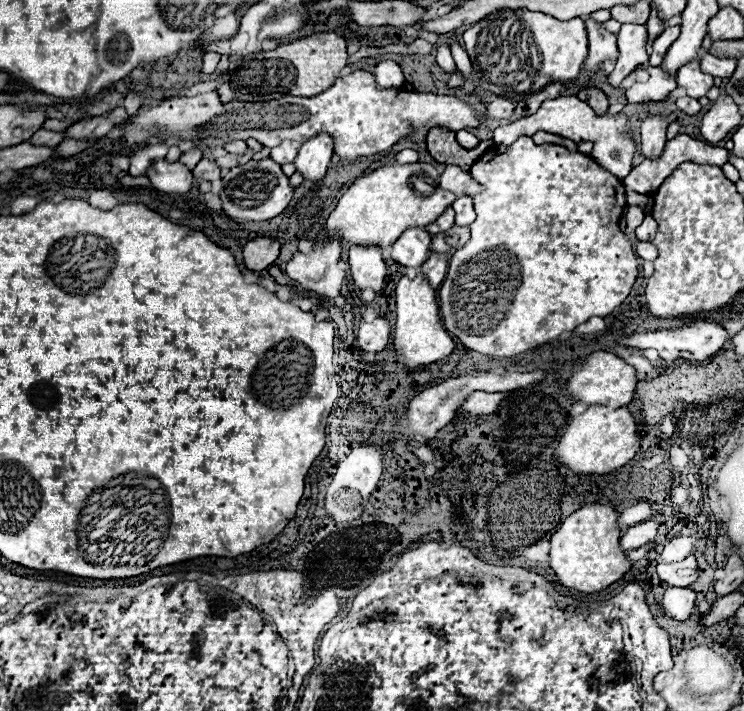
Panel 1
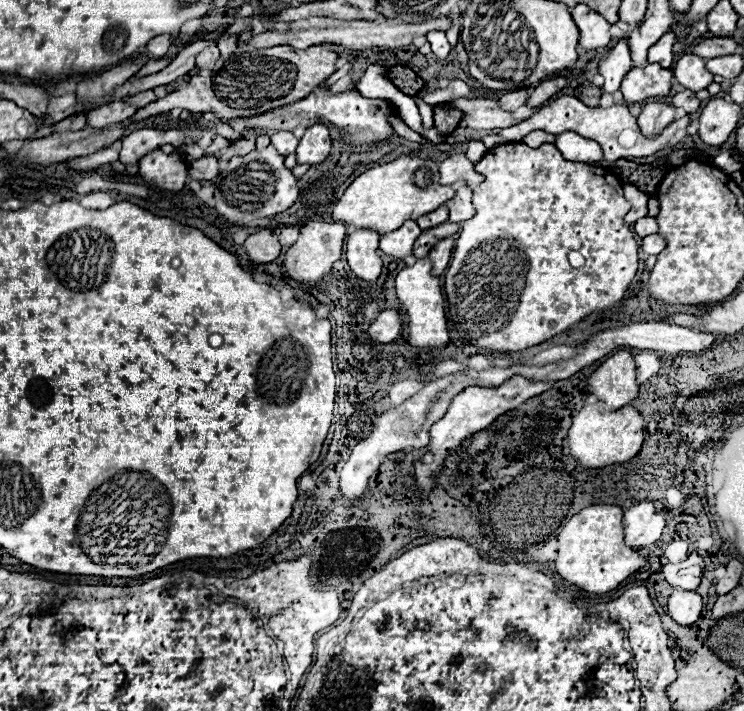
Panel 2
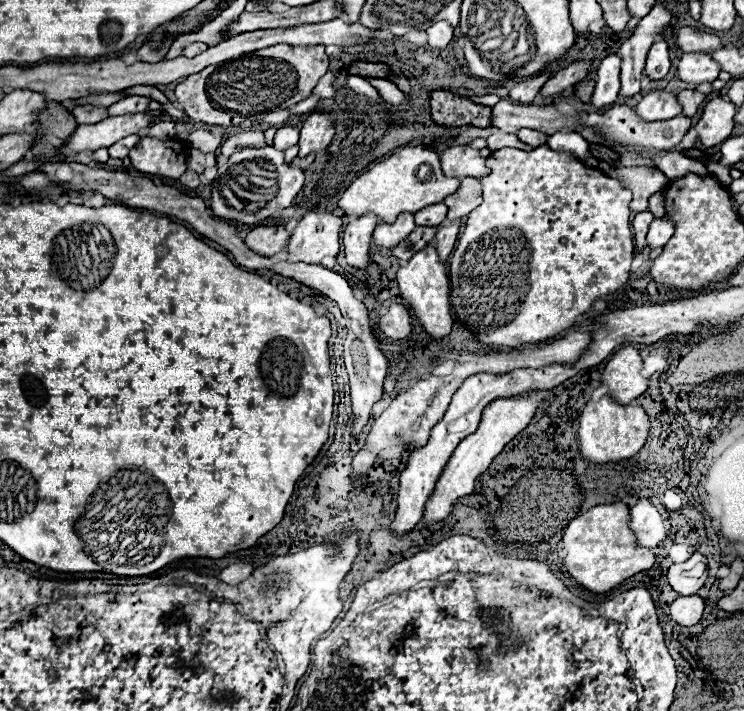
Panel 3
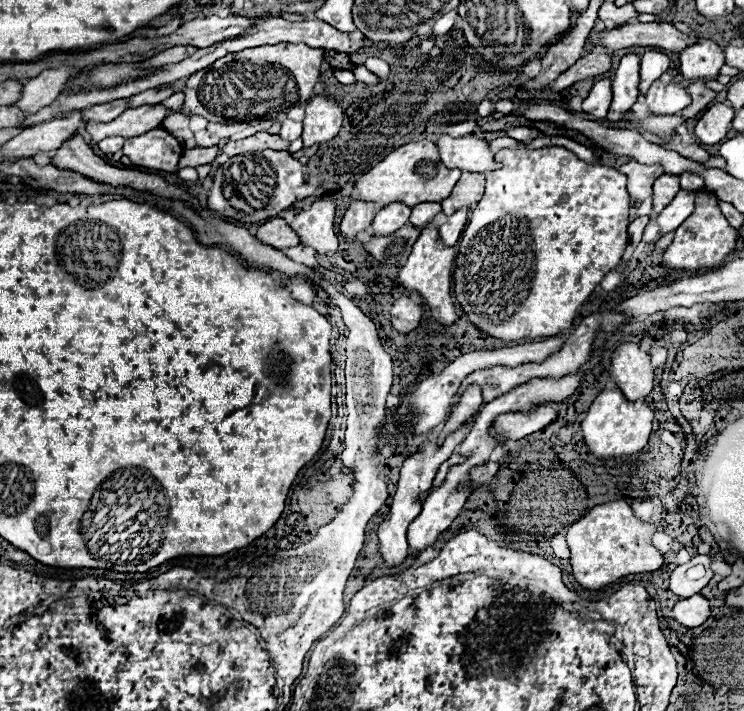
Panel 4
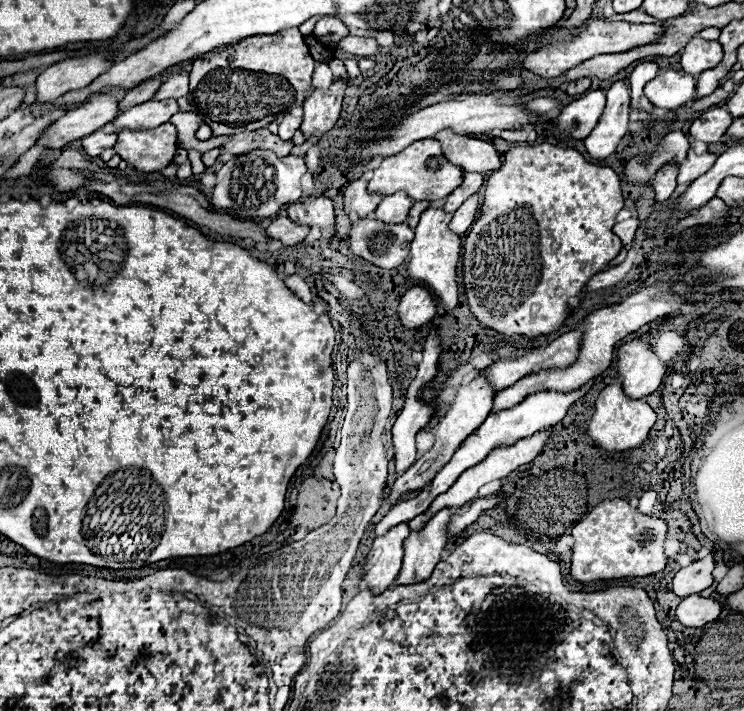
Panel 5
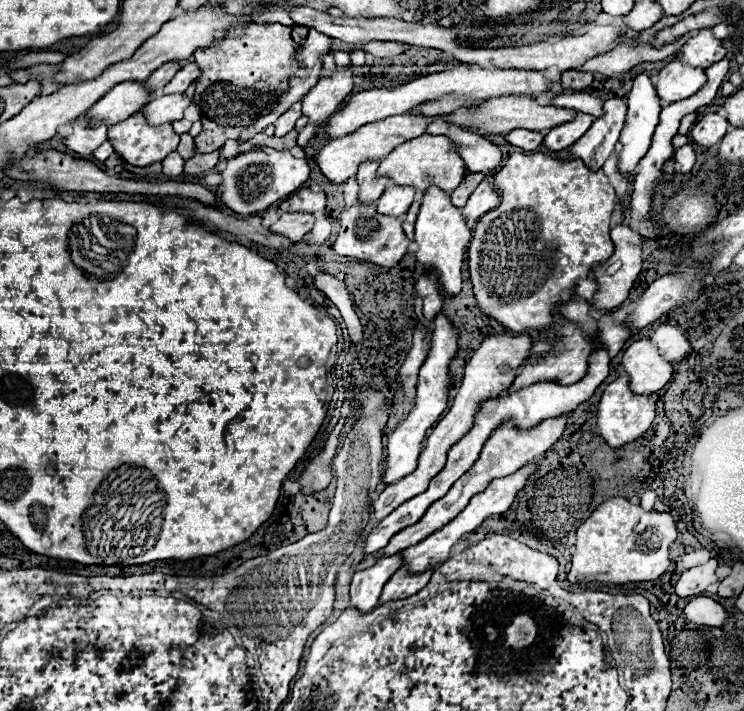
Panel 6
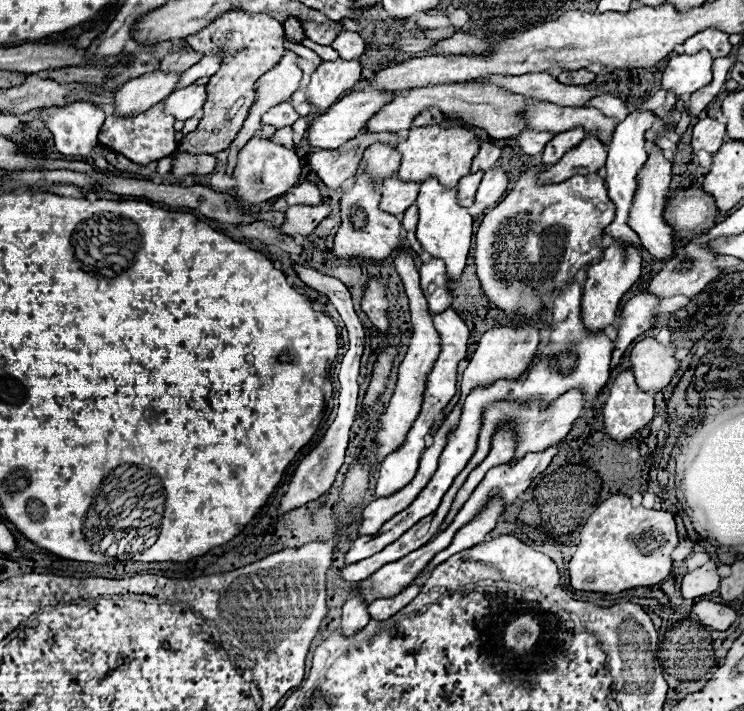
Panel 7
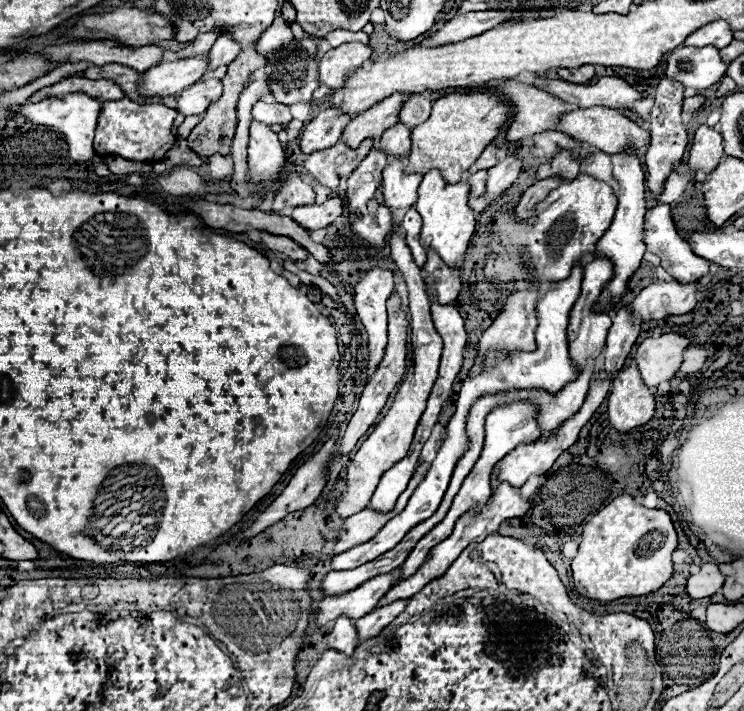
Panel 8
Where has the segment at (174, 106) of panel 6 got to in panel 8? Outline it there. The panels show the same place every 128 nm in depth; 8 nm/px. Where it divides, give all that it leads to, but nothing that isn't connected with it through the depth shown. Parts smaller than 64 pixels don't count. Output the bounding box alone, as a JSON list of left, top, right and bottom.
[176,80,222,116]

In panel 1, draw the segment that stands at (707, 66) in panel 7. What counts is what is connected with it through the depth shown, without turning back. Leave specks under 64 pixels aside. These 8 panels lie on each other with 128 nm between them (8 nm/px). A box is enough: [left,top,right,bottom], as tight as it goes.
[640,114,666,160]

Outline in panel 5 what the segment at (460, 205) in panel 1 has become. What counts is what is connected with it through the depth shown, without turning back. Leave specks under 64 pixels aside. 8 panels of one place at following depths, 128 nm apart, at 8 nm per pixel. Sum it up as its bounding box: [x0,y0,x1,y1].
[444,172,484,212]

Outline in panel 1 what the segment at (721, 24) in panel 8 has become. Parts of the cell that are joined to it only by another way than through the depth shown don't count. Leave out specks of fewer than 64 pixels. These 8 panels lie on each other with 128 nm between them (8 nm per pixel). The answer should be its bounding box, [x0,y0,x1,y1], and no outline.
[676,60,714,98]

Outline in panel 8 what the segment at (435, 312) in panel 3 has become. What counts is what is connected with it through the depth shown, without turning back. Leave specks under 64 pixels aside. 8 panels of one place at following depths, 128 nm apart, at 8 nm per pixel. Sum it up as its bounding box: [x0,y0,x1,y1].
[416,170,474,266]

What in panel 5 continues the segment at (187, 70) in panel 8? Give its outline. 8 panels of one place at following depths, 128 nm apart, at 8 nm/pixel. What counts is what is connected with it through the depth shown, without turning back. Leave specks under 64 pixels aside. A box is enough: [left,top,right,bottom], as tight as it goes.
[36,94,122,148]

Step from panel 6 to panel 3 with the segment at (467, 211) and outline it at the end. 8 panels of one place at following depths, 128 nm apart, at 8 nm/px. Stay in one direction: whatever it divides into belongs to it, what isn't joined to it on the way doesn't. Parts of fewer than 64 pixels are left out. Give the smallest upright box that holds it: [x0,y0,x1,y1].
[434,220,460,260]

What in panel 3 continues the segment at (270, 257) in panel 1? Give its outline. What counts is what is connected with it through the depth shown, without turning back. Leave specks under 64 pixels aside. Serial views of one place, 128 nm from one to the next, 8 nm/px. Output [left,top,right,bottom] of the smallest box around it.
[244,224,290,256]

